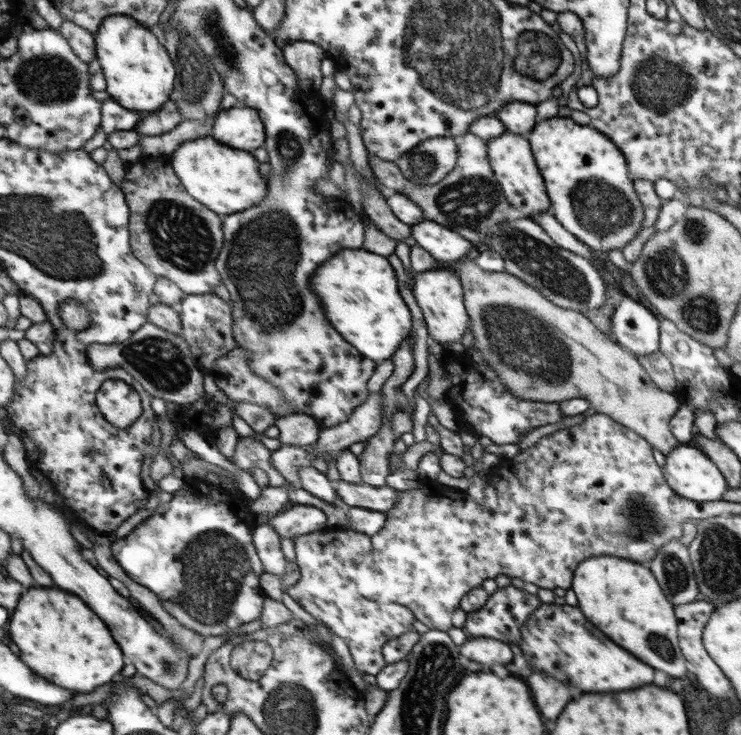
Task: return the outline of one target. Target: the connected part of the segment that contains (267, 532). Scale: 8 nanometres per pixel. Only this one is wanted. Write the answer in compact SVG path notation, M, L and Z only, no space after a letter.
M270 523L257 525L254 529L254 544L257 545L265 570L278 576L284 574L287 565L280 547L280 538Z

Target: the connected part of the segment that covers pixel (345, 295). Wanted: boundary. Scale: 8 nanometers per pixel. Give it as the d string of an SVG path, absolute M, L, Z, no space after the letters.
M343 248L314 276L314 290L322 296L326 316L330 316L336 330L374 363L392 358L400 350L402 340L410 337L412 314L398 292L398 280L390 262L378 253Z

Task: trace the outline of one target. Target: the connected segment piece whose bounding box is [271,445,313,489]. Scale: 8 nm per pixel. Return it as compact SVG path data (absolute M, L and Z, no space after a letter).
M281 445L271 452L271 465L293 485L296 489L301 487L299 468L310 466L313 455L298 446Z

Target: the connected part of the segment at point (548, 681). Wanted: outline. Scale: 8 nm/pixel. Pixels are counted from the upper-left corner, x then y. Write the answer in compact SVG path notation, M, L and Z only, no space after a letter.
M538 670L532 674L534 676L530 676L528 684L534 688L534 700L538 700L538 708L542 708L542 714L546 718L558 718L558 714L570 702L570 686L552 676L544 676Z

